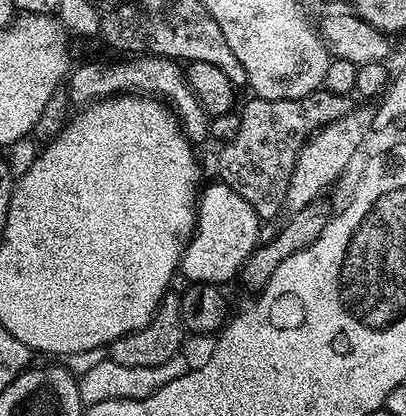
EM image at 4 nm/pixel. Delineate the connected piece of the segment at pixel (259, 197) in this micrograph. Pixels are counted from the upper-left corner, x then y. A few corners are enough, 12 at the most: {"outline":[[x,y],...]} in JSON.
{"outline":[[315,89],[253,96],[220,177],[261,219],[281,216],[295,161],[354,108]]}

